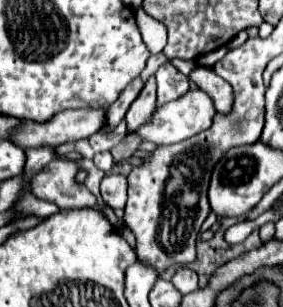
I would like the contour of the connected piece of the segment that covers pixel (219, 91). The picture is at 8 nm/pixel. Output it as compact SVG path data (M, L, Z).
M197 67L191 77L189 77L193 83L197 83L197 87L201 91L205 91L213 103L215 103L215 109L219 113L231 113L231 105L233 105L233 89L231 85L221 79L211 67Z

